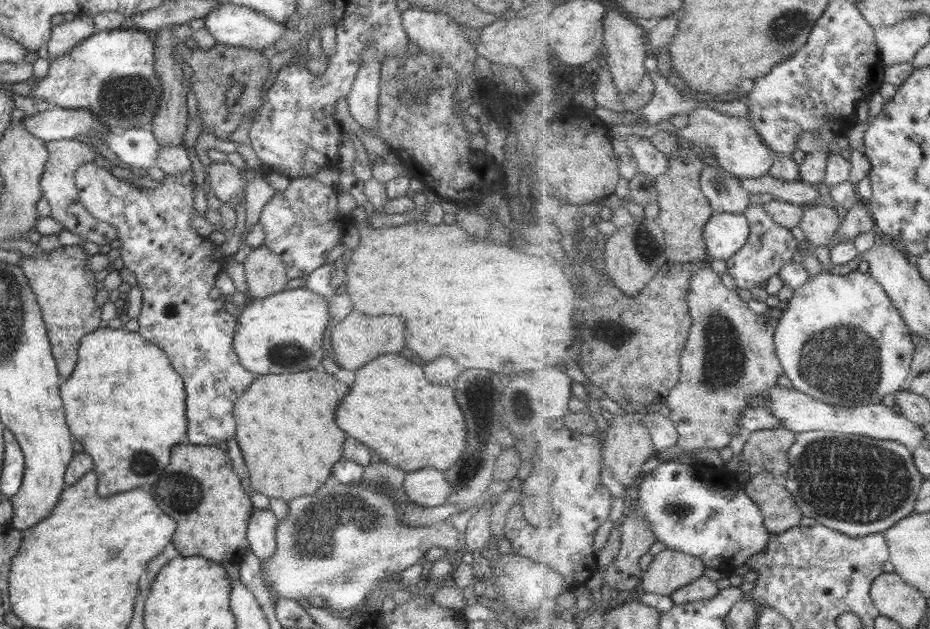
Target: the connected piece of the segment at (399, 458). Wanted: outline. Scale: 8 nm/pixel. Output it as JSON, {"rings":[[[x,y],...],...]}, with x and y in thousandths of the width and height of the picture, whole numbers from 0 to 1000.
{"rings":[[[423,561],[394,576],[382,591],[377,620],[360,649],[360,674],[403,715],[410,734],[434,750],[461,741],[477,750],[500,709],[498,661],[487,636],[487,620],[457,607],[448,579]]]}

